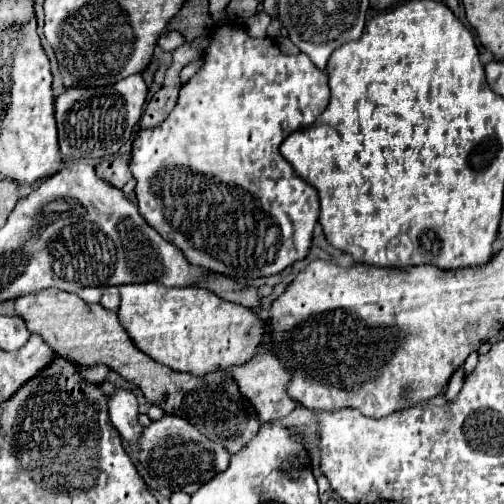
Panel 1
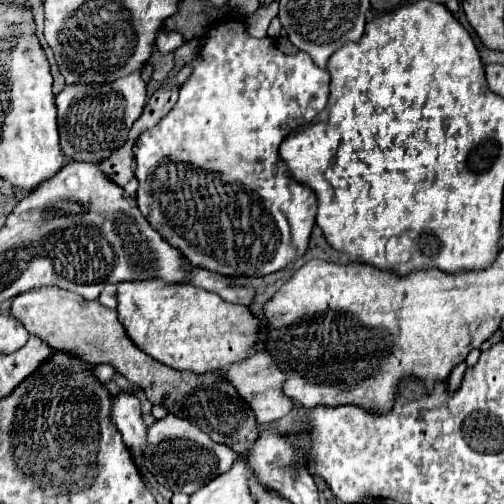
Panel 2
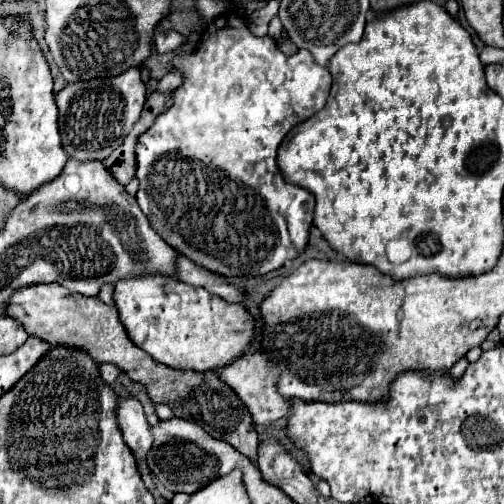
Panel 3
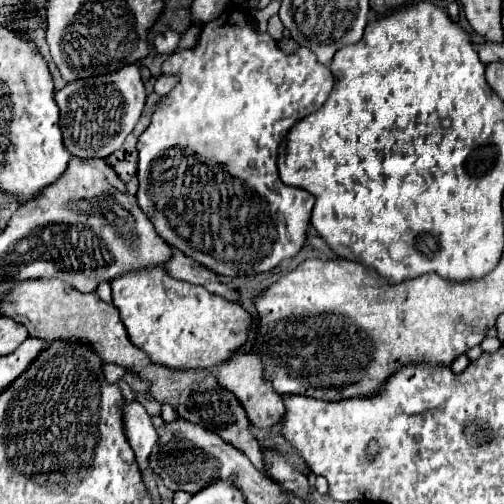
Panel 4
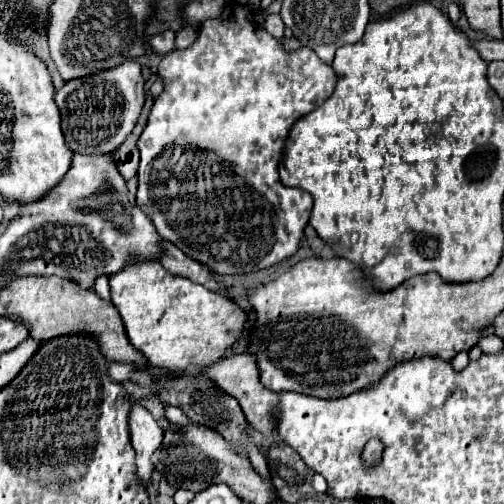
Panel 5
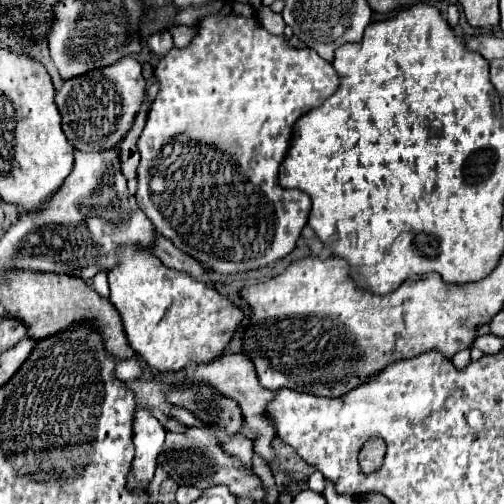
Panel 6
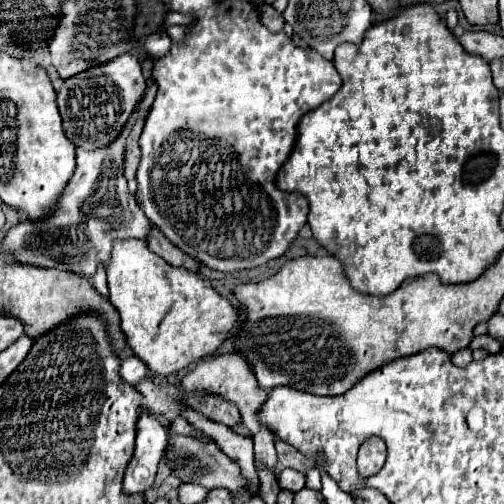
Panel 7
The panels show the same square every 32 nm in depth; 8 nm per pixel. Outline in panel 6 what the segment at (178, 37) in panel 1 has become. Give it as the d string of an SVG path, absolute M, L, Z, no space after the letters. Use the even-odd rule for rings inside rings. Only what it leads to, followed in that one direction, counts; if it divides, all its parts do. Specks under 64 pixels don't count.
M164 30L164 32L156 32L156 34L152 34L152 36L148 38L146 46L148 46L148 50L150 50L152 54L164 56L174 44L172 44L172 36L170 36L170 32Z

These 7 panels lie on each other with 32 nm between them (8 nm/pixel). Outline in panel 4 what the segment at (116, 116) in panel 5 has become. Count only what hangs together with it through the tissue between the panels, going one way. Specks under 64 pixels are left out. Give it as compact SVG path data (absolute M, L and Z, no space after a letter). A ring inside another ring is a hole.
M126 64L124 68L110 74L68 82L62 90L56 92L56 104L60 108L60 128L66 148L72 152L72 156L80 158L110 156L134 130L144 102L146 90L138 64Z

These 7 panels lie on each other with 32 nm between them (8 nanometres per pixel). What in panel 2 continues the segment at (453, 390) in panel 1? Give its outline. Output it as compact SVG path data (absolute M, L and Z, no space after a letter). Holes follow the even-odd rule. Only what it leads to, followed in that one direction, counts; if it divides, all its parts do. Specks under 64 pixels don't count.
M460 362L460 364L450 372L450 376L448 376L448 386L450 386L450 390L458 390L464 372L466 372L466 362Z

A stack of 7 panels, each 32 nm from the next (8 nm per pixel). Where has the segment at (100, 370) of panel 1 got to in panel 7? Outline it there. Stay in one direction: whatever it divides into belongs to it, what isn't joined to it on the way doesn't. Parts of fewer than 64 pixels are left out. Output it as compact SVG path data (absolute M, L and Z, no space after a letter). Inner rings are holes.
M128 356L122 360L120 364L120 376L128 382L128 384L138 384L140 380L144 380L148 374L148 368L144 366L142 360L138 360L136 356Z

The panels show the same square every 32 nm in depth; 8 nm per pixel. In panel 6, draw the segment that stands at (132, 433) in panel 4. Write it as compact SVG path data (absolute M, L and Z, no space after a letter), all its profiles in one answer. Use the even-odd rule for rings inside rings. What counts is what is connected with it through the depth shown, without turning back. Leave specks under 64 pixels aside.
M142 406L136 408L134 416L134 446L136 456L128 474L128 490L146 490L154 478L158 456L164 448L166 430L162 424Z

